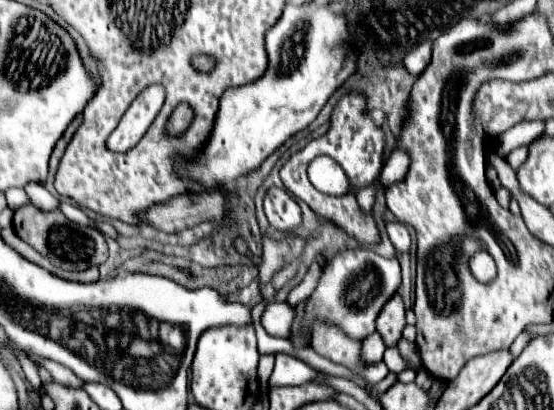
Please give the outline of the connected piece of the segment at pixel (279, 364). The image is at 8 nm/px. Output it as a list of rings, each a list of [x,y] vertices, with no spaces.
[[[275,353],[275,369],[267,381],[269,389],[281,385],[303,385],[305,381],[319,379],[319,373],[309,367],[305,361],[289,355],[289,353]]]

